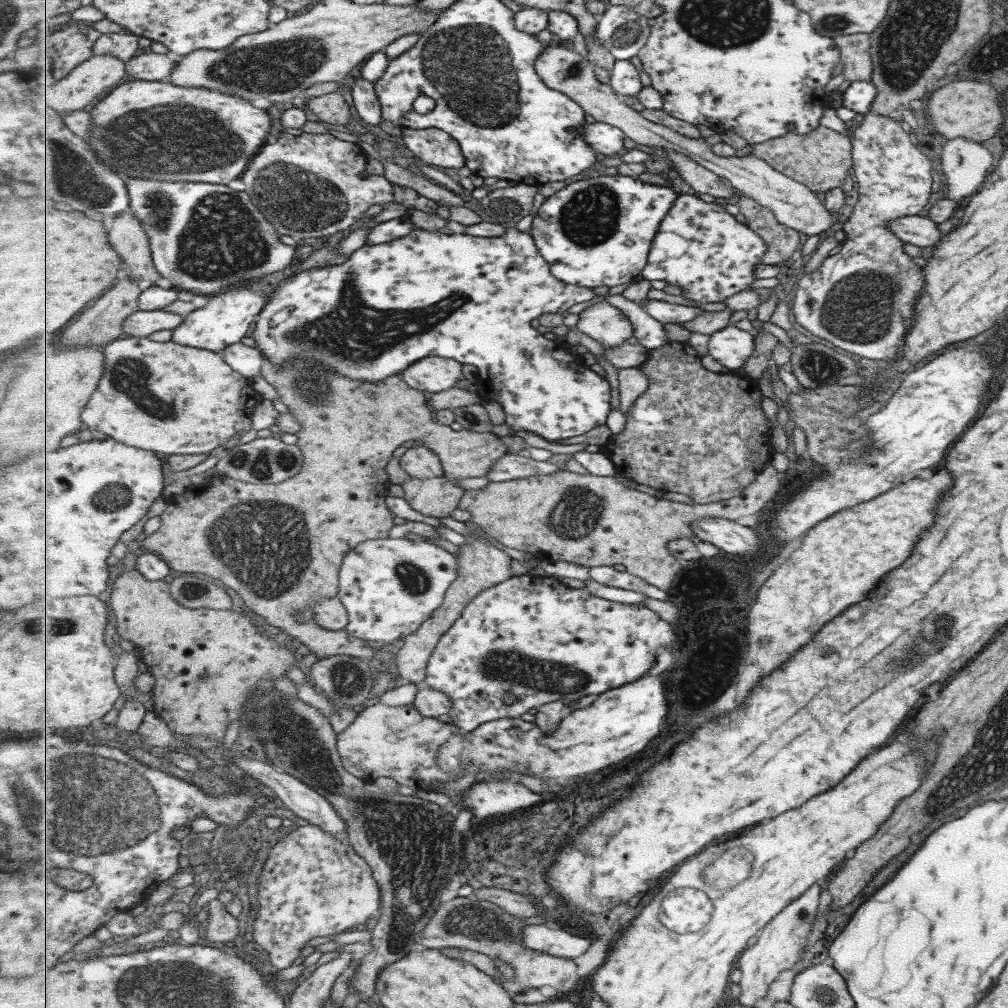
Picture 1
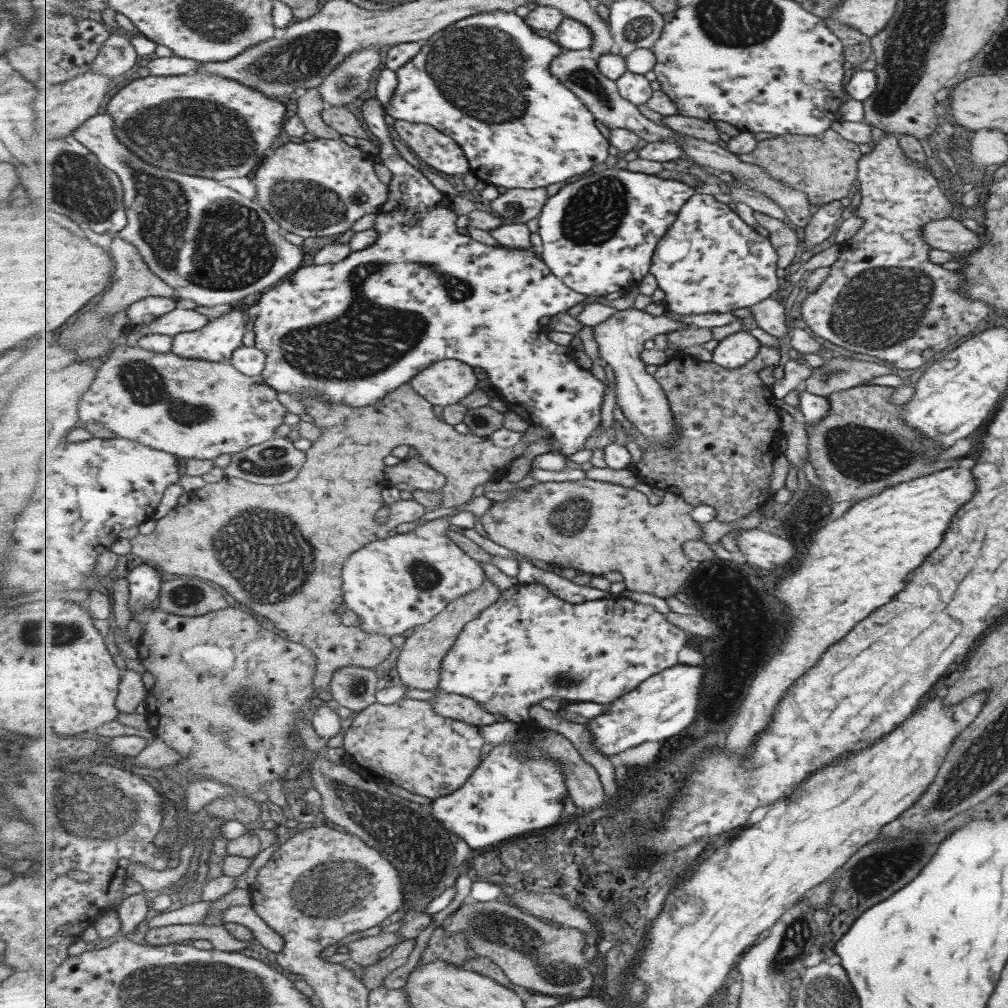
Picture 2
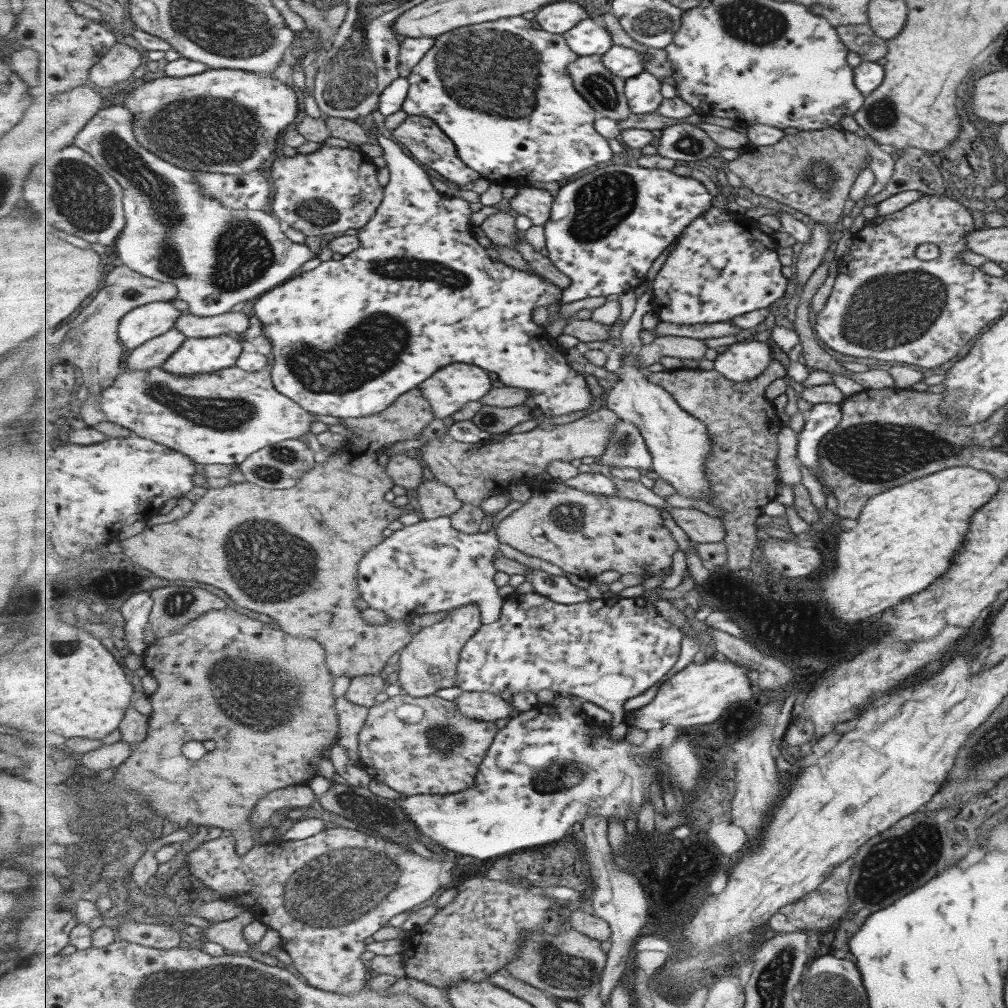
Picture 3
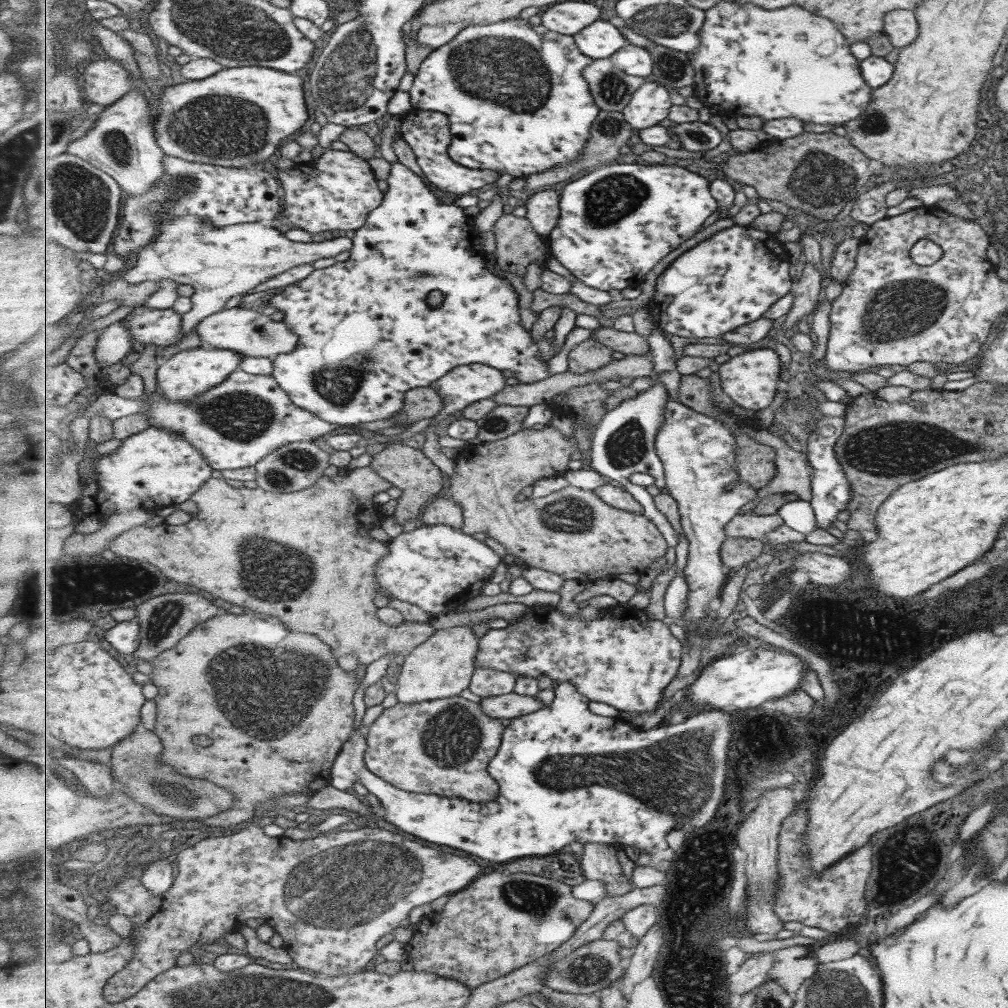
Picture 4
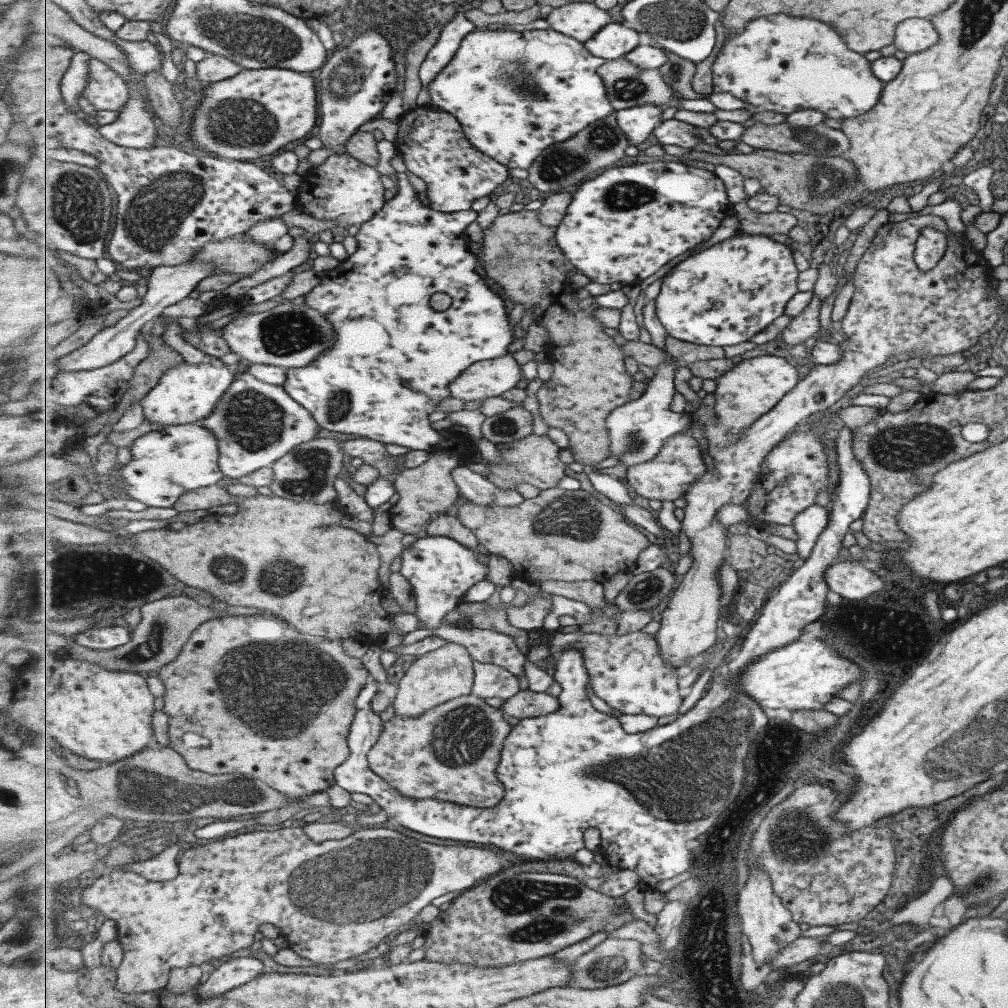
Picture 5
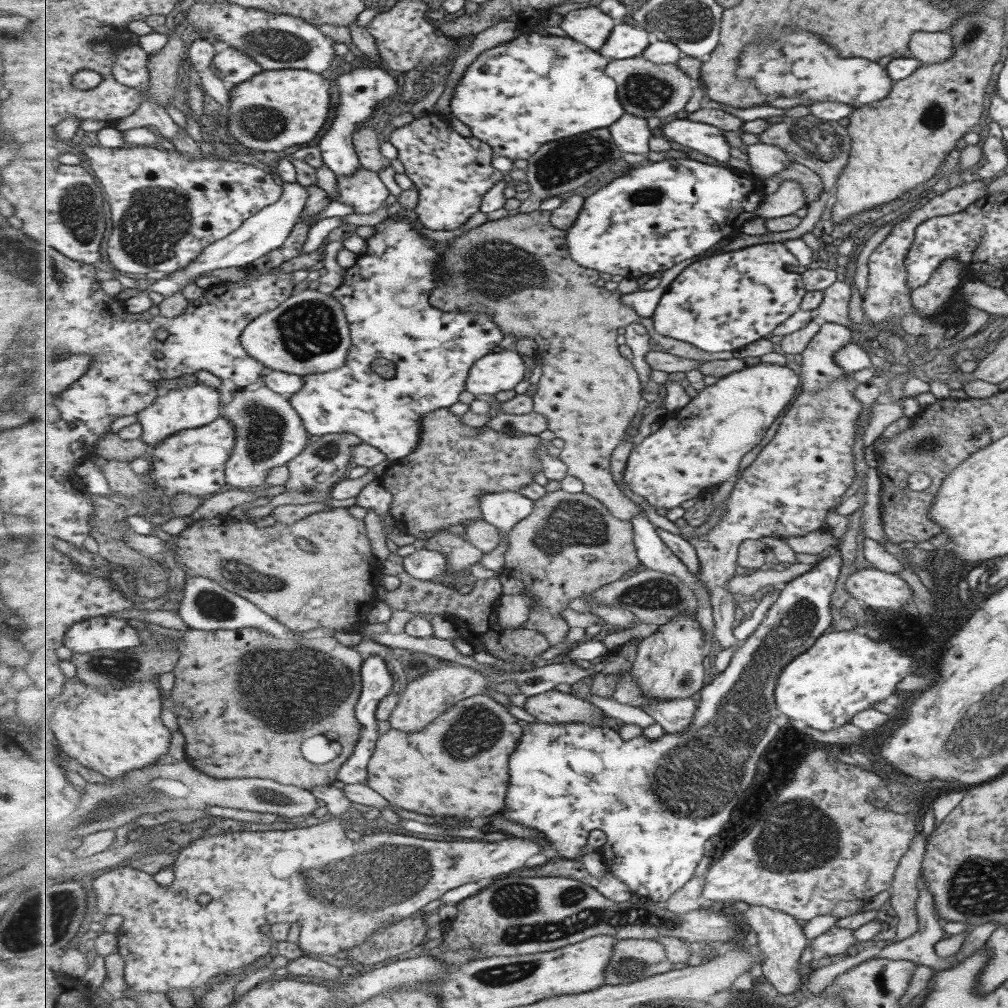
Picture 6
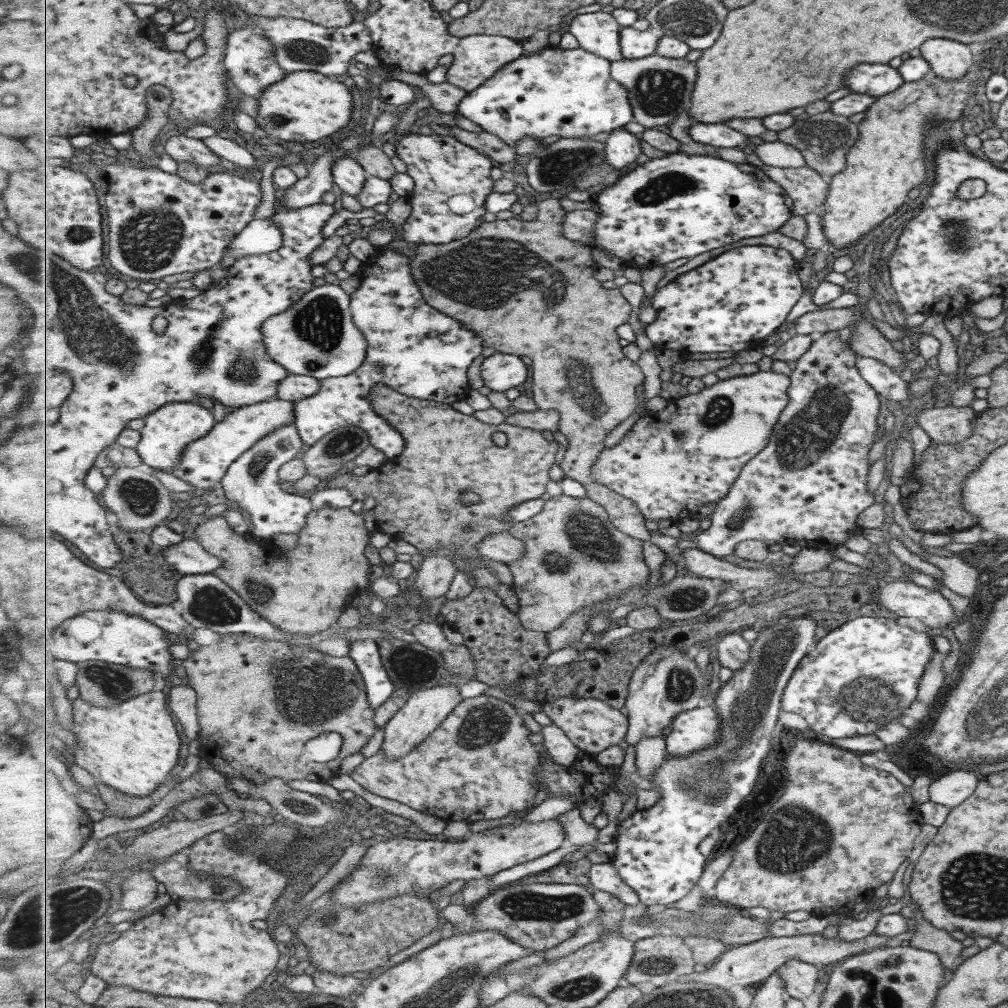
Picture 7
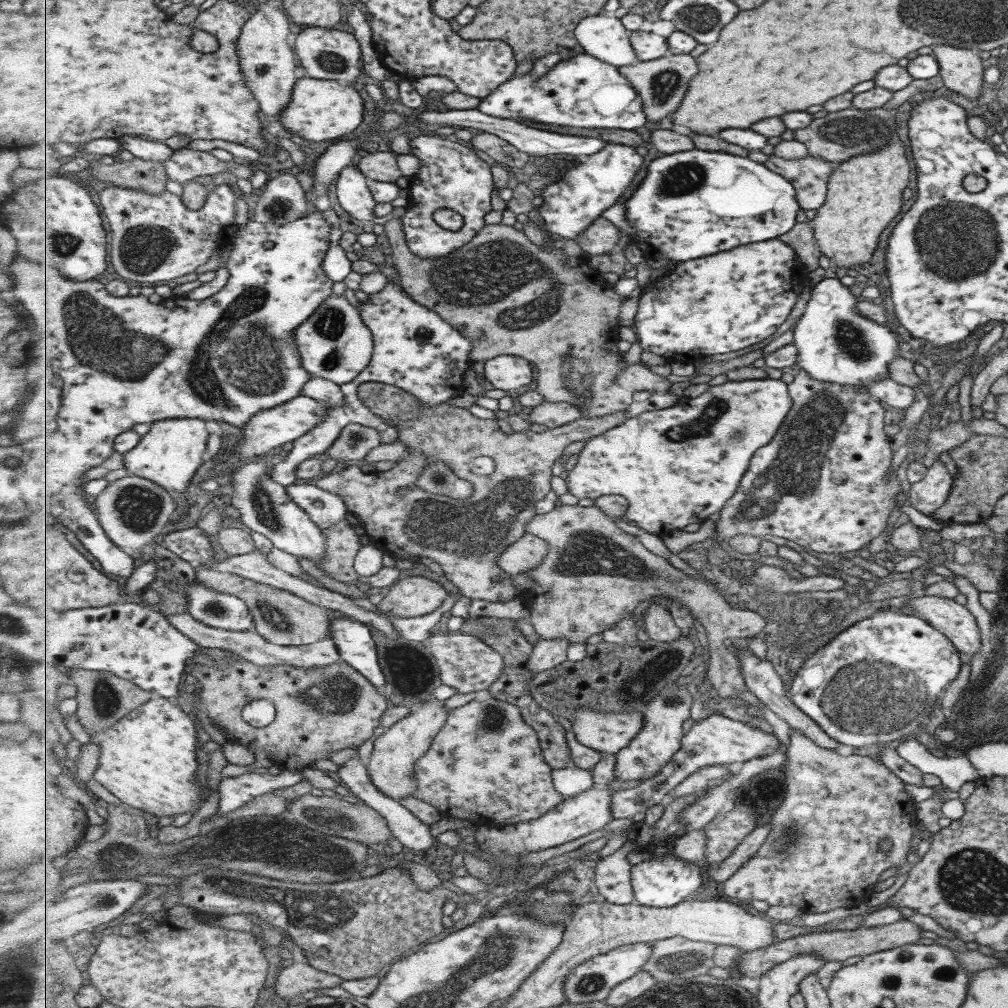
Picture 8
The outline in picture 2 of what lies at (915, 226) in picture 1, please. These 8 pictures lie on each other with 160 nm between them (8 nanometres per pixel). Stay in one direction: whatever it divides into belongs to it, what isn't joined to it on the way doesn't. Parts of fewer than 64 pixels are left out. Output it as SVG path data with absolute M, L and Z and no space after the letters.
M950 217L926 222L922 226L921 237L930 248L936 248L937 250L943 250L943 252L971 252L982 245L977 233L970 232L967 228L963 227L959 221L951 219Z

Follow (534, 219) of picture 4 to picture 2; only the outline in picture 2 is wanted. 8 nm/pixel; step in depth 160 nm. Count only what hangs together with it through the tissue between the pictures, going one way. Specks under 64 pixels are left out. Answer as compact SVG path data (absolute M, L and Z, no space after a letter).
M547 188L508 189L490 201L490 211L507 224L522 224L540 218L543 207L548 201Z

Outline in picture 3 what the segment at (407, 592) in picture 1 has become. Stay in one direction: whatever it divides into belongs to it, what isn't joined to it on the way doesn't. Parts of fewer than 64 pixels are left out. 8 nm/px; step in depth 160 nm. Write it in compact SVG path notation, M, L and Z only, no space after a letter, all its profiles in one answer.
M452 516L437 519L421 519L418 523L405 525L401 530L388 535L381 545L374 546L363 558L358 572L358 590L362 600L375 610L388 614L390 620L405 620L411 614L431 614L431 612L452 611L475 602L481 608L481 624L497 622L502 616L505 599L499 594L495 584L495 554L499 550L500 540L496 532L465 534L457 530Z

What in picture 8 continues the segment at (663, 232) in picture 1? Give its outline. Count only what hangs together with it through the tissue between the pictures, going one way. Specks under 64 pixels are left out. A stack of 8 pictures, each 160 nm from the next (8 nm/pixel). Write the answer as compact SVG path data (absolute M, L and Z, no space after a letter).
M779 239L771 241L754 242L750 245L738 246L733 250L723 251L711 255L707 258L696 258L690 261L681 261L674 269L666 270L659 277L648 282L645 286L644 293L639 296L637 301L637 309L633 318L633 326L631 331L636 333L639 338L639 346L642 351L650 351L663 359L673 358L677 360L677 356L709 356L709 354L729 354L729 352L739 352L739 350L749 351L751 348L760 347L766 344L771 336L777 332L777 328L781 324L787 322L787 318L791 316L791 310L797 304L797 294L801 288L806 288L809 284L807 270L803 267L803 263L798 258L798 253L790 245Z

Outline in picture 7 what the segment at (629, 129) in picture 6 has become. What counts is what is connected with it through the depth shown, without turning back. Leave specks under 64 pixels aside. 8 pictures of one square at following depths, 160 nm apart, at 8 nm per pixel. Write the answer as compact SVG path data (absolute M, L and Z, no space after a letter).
M625 128L615 129L607 139L607 162L617 170L633 164L641 152L641 135L635 136Z

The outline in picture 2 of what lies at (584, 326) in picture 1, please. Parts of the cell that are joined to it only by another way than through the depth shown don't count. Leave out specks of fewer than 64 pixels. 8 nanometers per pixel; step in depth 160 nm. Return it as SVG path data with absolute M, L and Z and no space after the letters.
M623 309L616 315L605 320L604 323L594 326L594 338L599 344L600 356L605 359L615 372L617 404L624 417L647 439L653 441L655 446L671 450L677 448L679 438L679 423L675 423L674 411L670 399L665 396L664 388L647 374L646 363L643 362L642 352L645 342L654 340L658 334L669 334L676 330L693 327L691 324L673 320L667 315L652 316L645 309Z

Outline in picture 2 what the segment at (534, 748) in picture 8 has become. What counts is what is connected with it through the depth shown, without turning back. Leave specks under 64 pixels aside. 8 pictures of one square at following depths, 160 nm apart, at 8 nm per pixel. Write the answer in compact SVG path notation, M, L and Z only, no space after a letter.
M403 700L387 705L374 703L366 710L357 712L346 726L343 748L345 764L368 781L400 786L401 789L432 799L441 798L459 790L478 769L485 738L475 724L447 718L435 711L435 704L425 700Z

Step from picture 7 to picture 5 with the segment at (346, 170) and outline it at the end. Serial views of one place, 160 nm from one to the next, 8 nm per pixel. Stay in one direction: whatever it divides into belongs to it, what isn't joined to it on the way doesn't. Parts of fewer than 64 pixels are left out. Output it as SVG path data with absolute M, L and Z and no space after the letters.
M364 30L347 47L334 48L320 72L319 78L315 78L320 108L319 139L330 155L347 153L346 146L359 126L377 118L396 94L399 78L393 48L381 32Z

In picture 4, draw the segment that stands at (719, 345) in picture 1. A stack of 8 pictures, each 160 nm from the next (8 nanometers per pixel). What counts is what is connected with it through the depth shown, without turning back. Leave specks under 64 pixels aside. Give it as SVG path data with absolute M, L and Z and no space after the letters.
M774 348L753 349L731 357L719 366L722 390L740 407L747 410L765 410L777 397L782 386L779 378L781 374L781 360Z

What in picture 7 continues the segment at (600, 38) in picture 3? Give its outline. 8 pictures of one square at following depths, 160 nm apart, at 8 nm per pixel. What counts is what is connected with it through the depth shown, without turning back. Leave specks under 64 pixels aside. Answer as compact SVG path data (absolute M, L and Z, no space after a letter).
M622 27L621 52L625 59L641 59L656 55L660 38L649 28L645 31Z

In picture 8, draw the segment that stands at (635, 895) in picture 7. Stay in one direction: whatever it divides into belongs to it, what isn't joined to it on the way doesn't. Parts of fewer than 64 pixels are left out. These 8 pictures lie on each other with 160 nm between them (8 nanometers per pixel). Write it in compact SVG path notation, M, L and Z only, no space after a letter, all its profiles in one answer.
M627 840L619 850L597 861L595 883L607 902L620 905L636 902L632 886L633 865L627 860L627 854L634 850L637 852L640 847Z

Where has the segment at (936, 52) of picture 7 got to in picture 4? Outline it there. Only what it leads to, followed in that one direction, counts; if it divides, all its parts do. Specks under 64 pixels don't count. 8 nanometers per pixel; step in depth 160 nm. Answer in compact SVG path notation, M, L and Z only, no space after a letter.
M891 10L887 16L883 16L882 34L895 48L909 45L917 33L918 26L911 10Z

